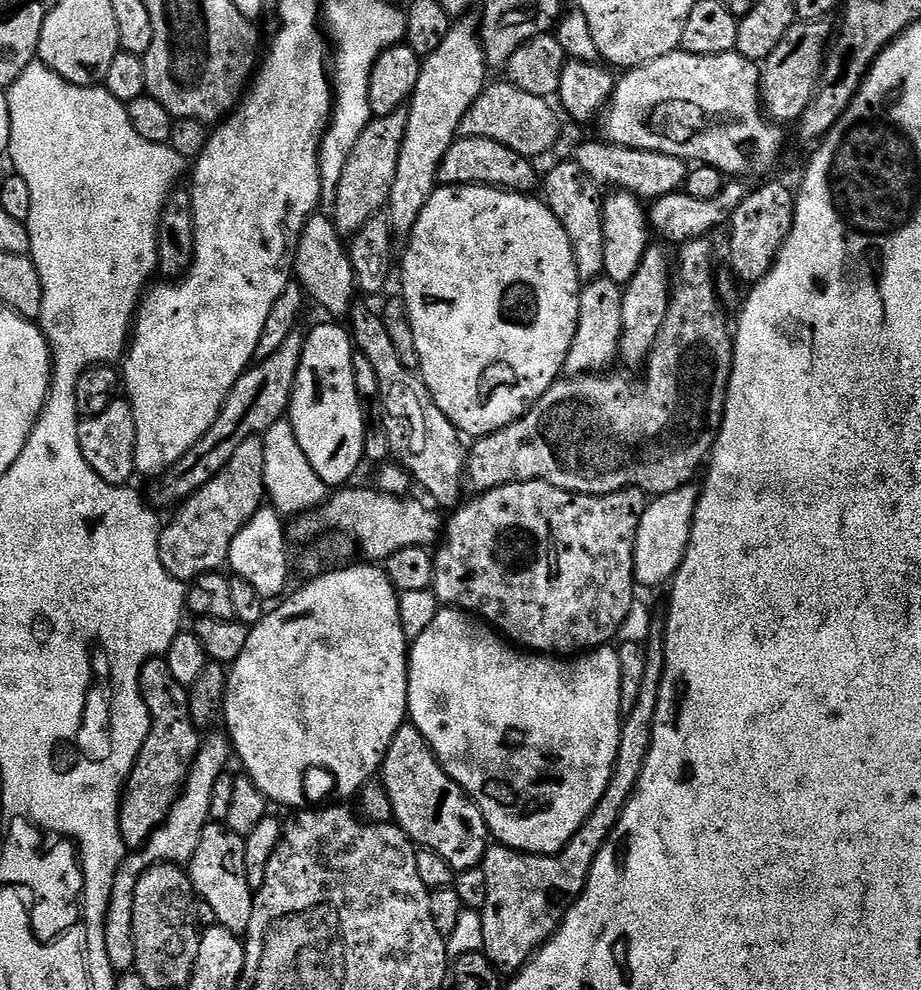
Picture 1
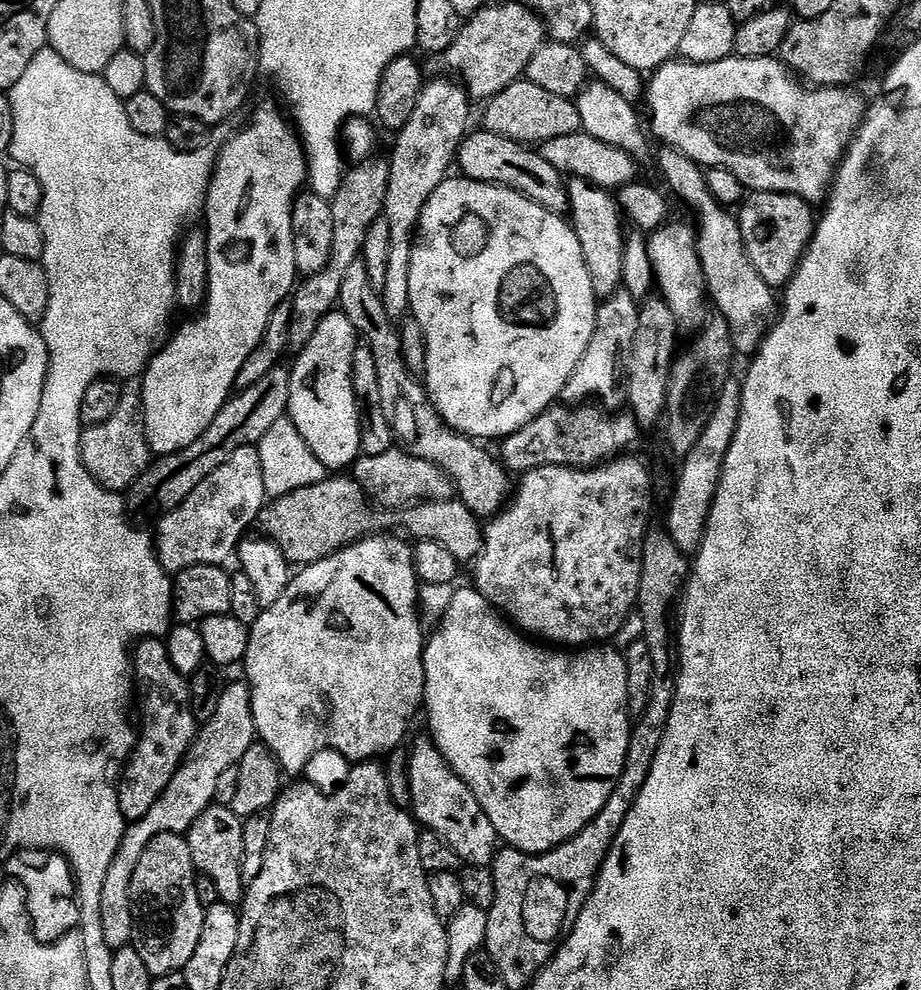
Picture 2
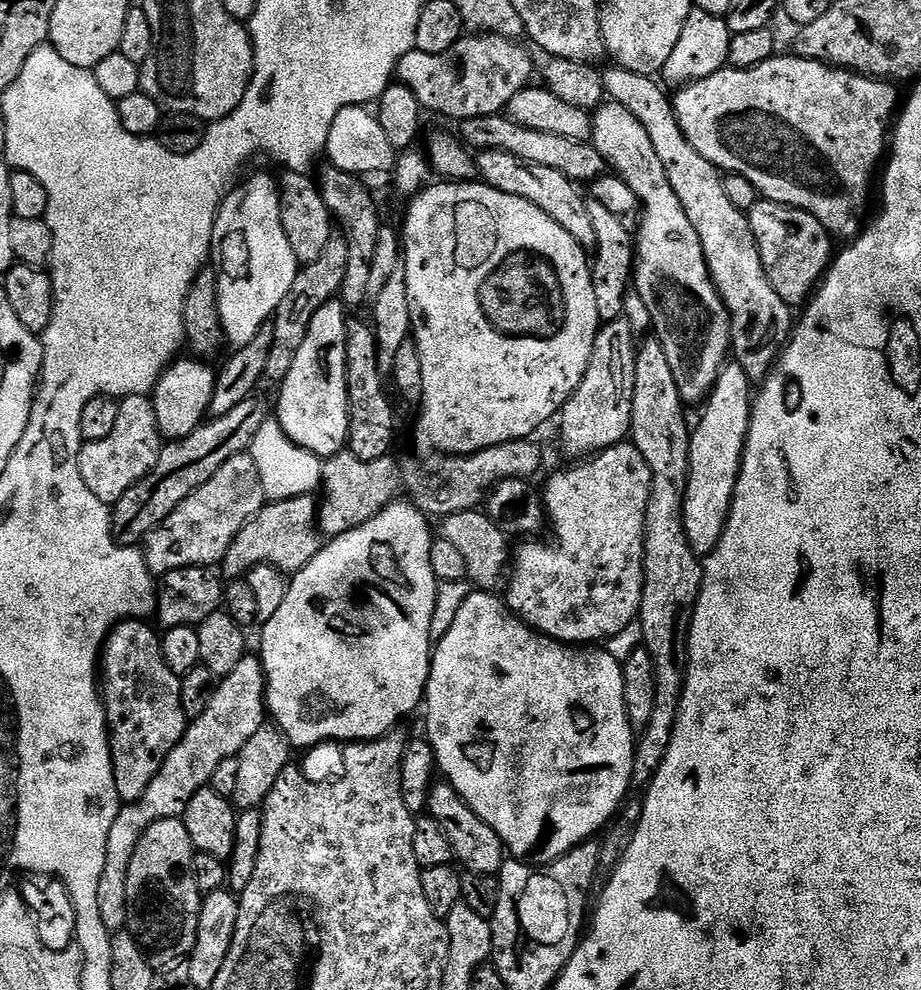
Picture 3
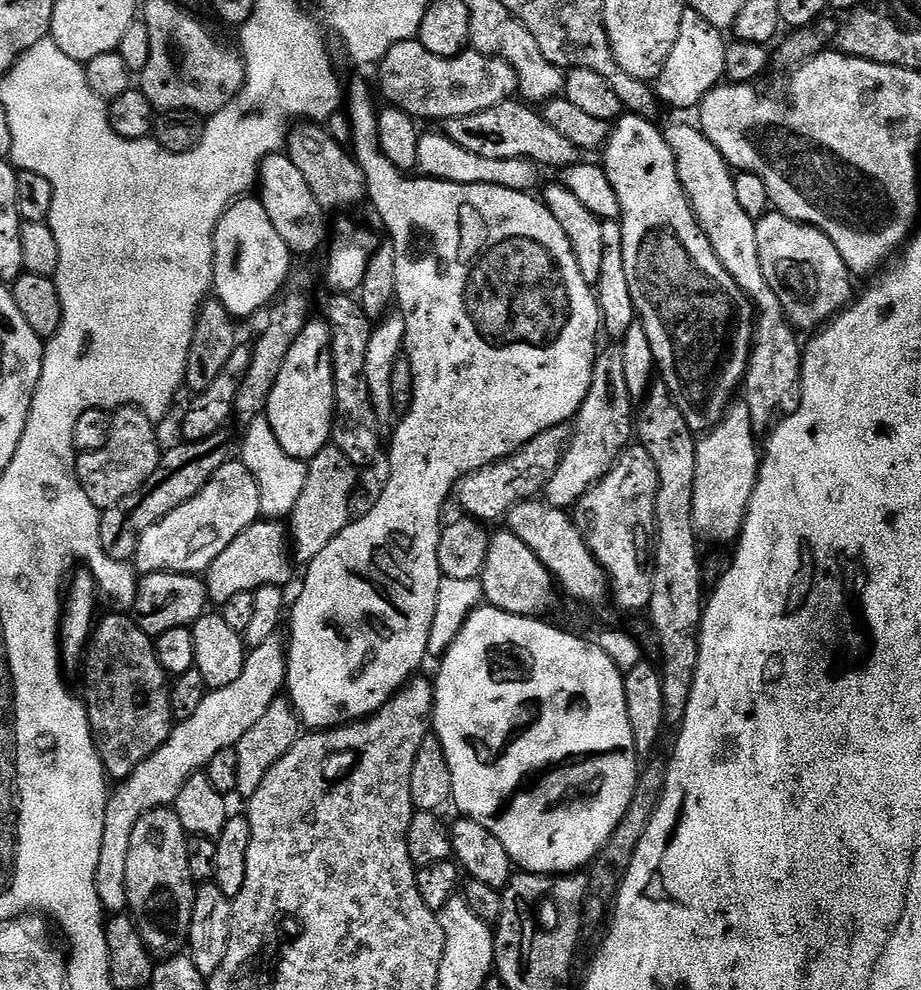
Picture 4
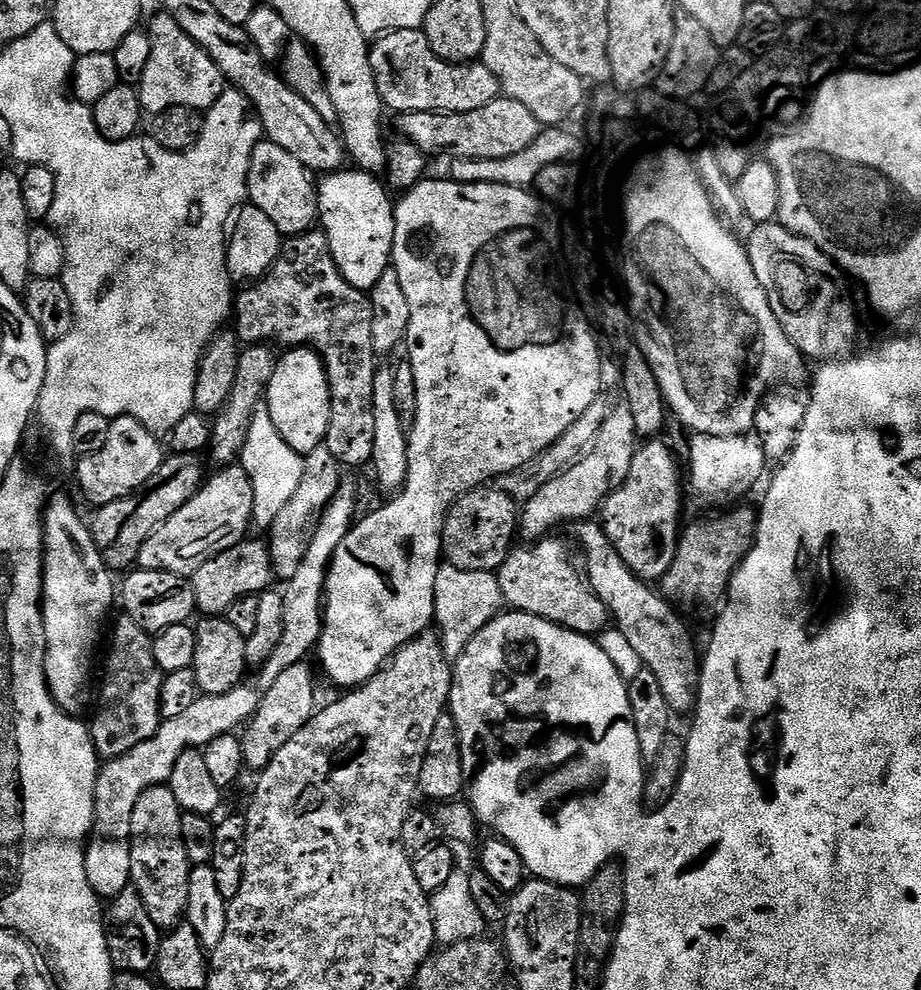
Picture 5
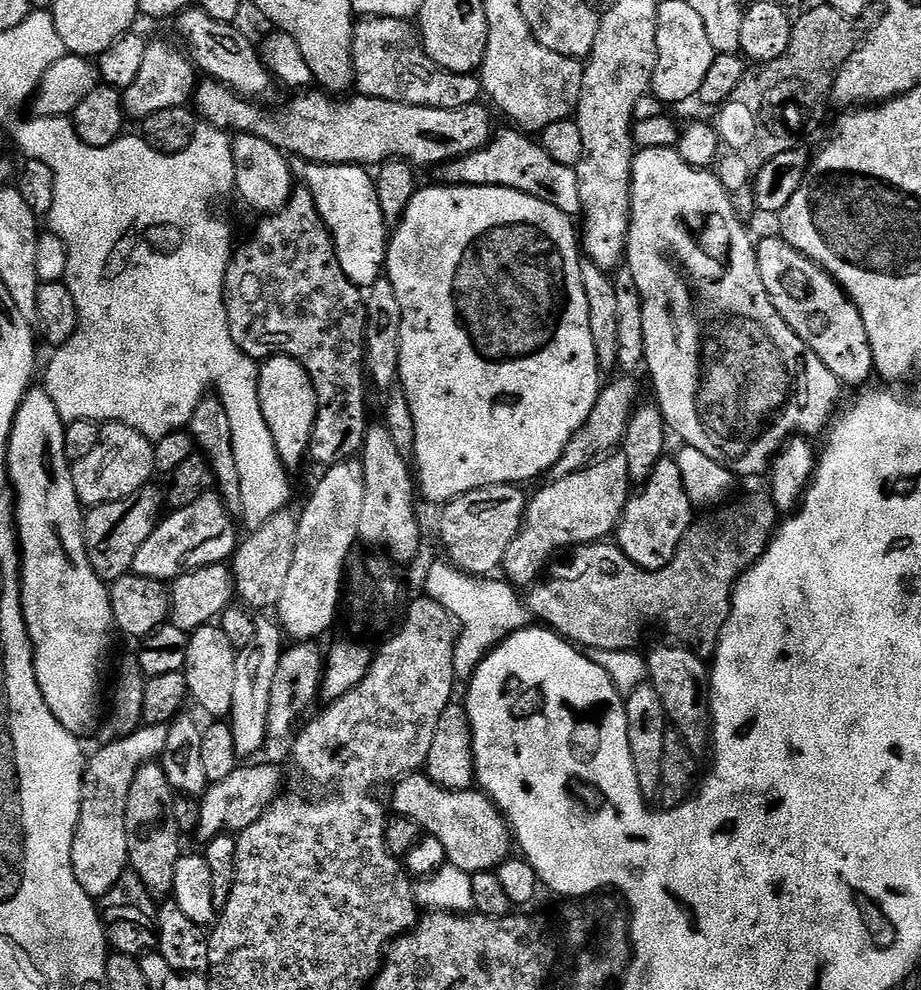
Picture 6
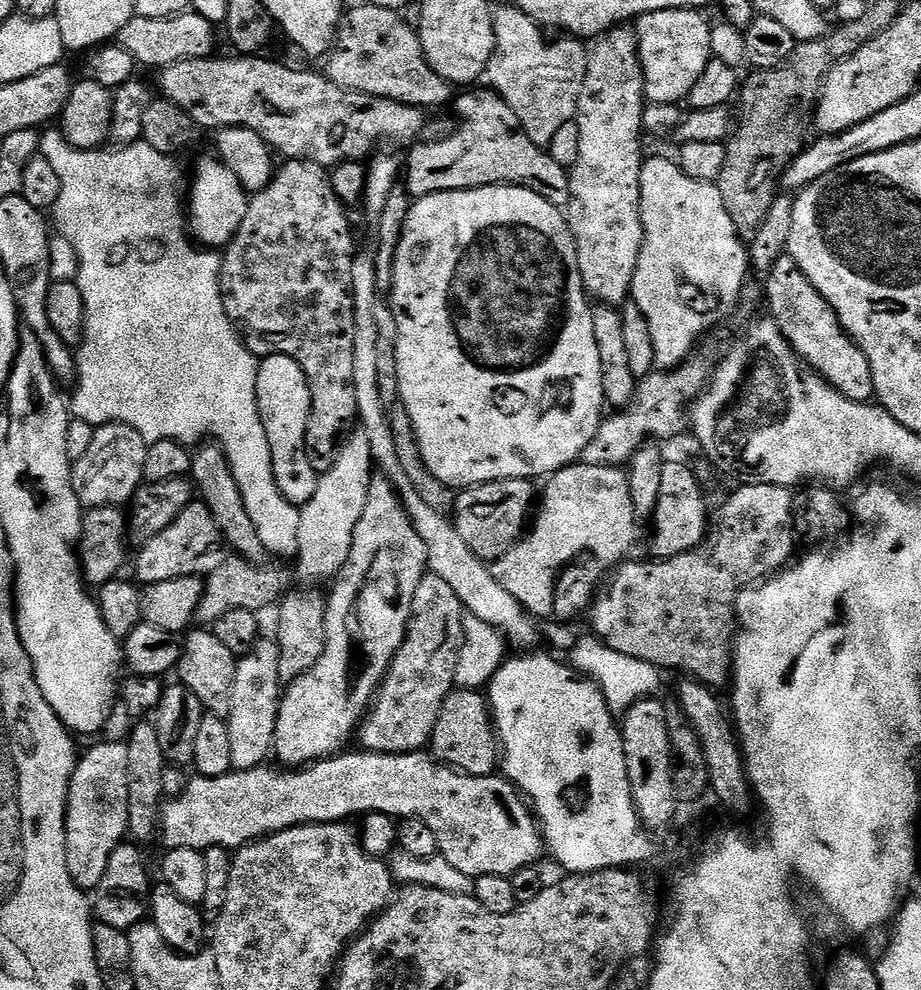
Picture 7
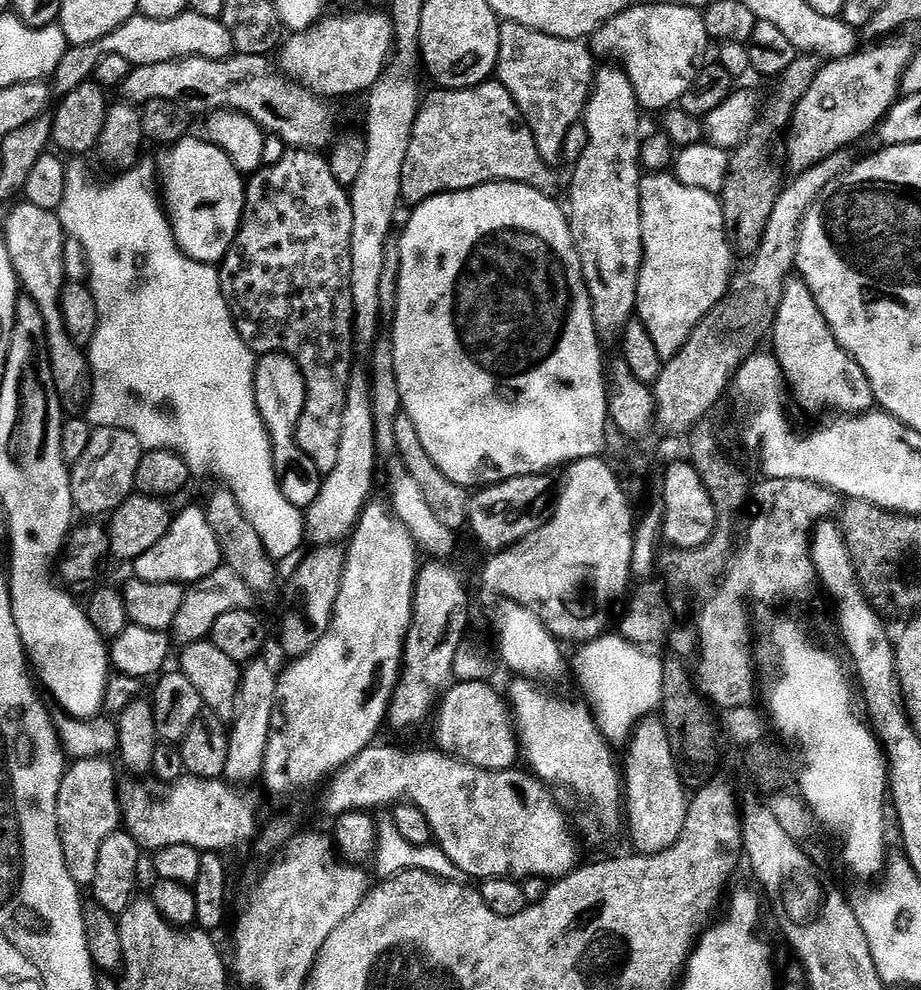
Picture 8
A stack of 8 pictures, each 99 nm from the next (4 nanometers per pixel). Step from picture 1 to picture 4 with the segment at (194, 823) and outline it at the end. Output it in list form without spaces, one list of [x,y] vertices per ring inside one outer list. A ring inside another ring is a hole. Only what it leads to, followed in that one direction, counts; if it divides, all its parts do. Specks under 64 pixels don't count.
[[[273,638],[267,644],[251,649],[245,655],[242,678],[230,682],[230,686],[209,691],[207,698],[190,714],[190,718],[179,721],[173,727],[170,738],[146,762],[142,762],[134,774],[115,785],[108,798],[106,826],[102,830],[102,852],[98,854],[96,885],[98,898],[105,913],[120,914],[127,909],[126,898],[126,854],[130,854],[130,834],[138,826],[138,818],[155,808],[175,805],[178,790],[192,776],[207,769],[210,758],[218,750],[235,748],[236,744],[266,714],[270,702],[274,702],[285,691],[288,678],[288,657],[283,643]]]

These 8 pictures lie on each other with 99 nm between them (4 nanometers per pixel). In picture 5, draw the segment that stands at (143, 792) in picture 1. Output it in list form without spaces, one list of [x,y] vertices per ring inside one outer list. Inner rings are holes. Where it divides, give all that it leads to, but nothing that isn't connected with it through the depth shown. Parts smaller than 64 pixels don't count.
[[[121,615],[119,619],[112,628],[112,641],[104,660],[104,681],[100,684],[96,717],[90,720],[96,755],[105,761],[118,758],[141,742],[154,738],[162,723],[160,694],[166,673],[154,662],[153,637],[129,616]]]

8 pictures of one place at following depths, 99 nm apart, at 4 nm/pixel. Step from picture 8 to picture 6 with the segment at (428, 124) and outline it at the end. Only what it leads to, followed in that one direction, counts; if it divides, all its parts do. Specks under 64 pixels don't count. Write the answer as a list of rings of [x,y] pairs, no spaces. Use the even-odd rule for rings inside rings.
[[[507,126],[493,135],[484,148],[443,165],[443,183],[448,186],[469,188],[509,188],[530,194],[558,210],[576,218],[582,213],[582,190],[578,190],[575,167],[556,164],[554,158],[531,135]]]

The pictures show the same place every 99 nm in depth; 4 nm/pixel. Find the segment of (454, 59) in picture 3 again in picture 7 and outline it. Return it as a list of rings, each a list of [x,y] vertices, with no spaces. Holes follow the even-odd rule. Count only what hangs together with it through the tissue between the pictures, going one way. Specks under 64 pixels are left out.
[[[379,2],[349,7],[346,23],[327,57],[329,80],[351,92],[386,96],[399,104],[414,104],[425,110],[451,105],[454,85],[443,80],[424,56],[419,31],[403,20],[395,8],[384,8]]]

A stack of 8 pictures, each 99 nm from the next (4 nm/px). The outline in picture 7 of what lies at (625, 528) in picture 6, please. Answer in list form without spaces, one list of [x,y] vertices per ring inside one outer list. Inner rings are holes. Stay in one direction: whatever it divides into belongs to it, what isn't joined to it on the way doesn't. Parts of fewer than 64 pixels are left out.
[[[665,463],[656,514],[650,521],[653,557],[656,560],[669,560],[697,548],[704,541],[709,523],[710,508],[704,505],[704,492],[695,474],[684,464]]]

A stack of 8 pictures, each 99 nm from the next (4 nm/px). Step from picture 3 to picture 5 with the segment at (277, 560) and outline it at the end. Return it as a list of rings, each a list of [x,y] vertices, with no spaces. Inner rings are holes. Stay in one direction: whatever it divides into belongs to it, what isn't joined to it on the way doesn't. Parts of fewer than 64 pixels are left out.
[[[245,538],[230,550],[222,550],[222,554],[202,562],[202,566],[198,566],[198,570],[192,573],[190,583],[194,590],[197,613],[208,618],[223,617],[228,607],[238,602],[238,598],[255,596],[271,585],[268,583],[273,583],[274,569],[269,545],[263,539],[252,539]]]

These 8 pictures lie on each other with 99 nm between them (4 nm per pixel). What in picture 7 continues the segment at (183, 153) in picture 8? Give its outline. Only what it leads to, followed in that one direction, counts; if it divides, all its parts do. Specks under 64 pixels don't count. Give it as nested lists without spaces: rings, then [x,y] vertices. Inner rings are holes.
[[[211,159],[202,161],[196,168],[196,177],[193,180],[191,177],[186,212],[190,217],[191,235],[205,249],[223,250],[232,241],[234,234],[238,234],[238,226],[242,226],[242,218],[246,218],[250,196],[225,164],[221,164],[219,159]]]

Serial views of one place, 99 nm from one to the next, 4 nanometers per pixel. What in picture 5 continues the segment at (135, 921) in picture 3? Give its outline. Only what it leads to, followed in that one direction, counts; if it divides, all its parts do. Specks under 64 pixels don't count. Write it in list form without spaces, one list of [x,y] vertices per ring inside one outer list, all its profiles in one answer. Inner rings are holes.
[[[167,784],[146,790],[134,802],[130,834],[131,887],[142,898],[150,922],[158,929],[171,930],[185,919],[188,911],[188,883],[193,865],[186,858],[186,846],[182,846],[182,810]]]

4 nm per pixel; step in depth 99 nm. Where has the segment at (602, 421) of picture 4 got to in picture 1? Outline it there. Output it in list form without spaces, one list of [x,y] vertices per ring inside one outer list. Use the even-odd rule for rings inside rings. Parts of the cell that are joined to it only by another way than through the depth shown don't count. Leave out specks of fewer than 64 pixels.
[[[607,278],[589,280],[580,289],[580,325],[572,343],[570,354],[564,363],[564,372],[583,376],[600,374],[620,356],[624,289]]]

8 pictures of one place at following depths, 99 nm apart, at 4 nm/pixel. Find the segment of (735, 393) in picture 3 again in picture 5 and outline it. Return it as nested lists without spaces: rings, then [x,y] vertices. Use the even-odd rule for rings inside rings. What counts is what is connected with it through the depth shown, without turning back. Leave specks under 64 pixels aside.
[[[739,438],[729,441],[696,442],[692,448],[692,461],[688,464],[688,472],[692,475],[692,492],[704,504],[717,504],[720,510],[735,505],[743,496],[752,492],[752,487],[764,476],[766,465],[760,445],[752,438]]]

